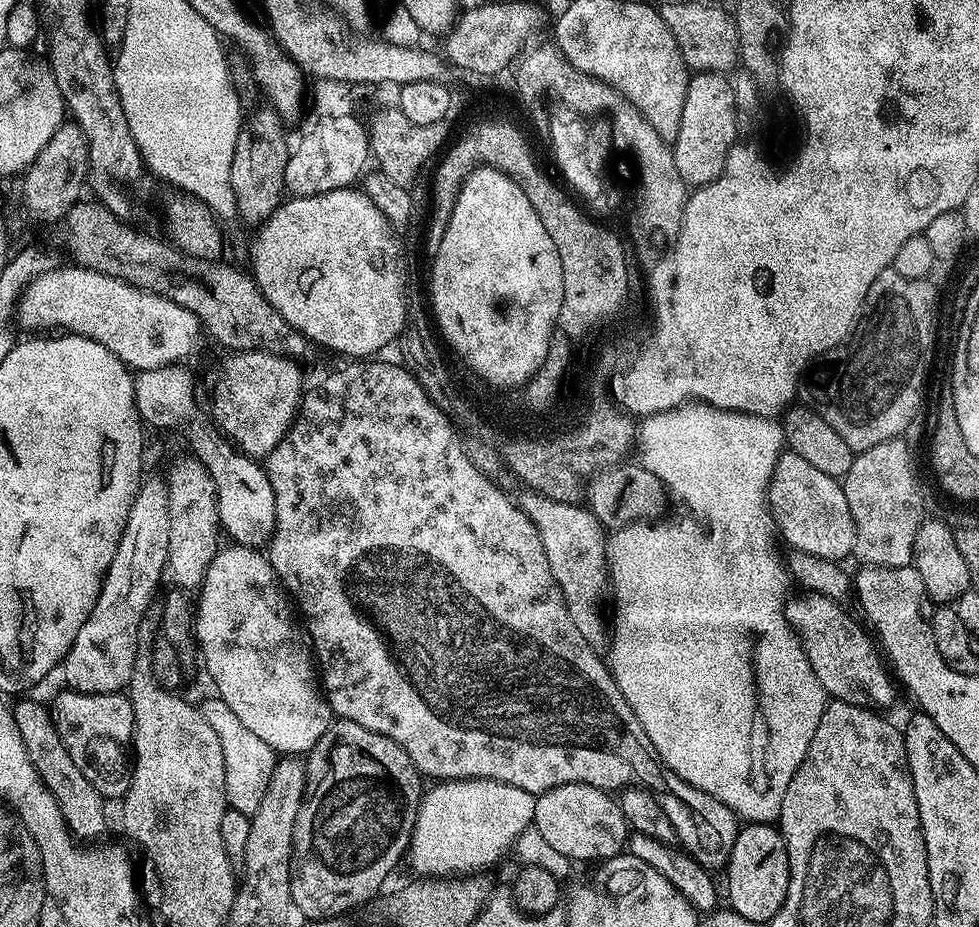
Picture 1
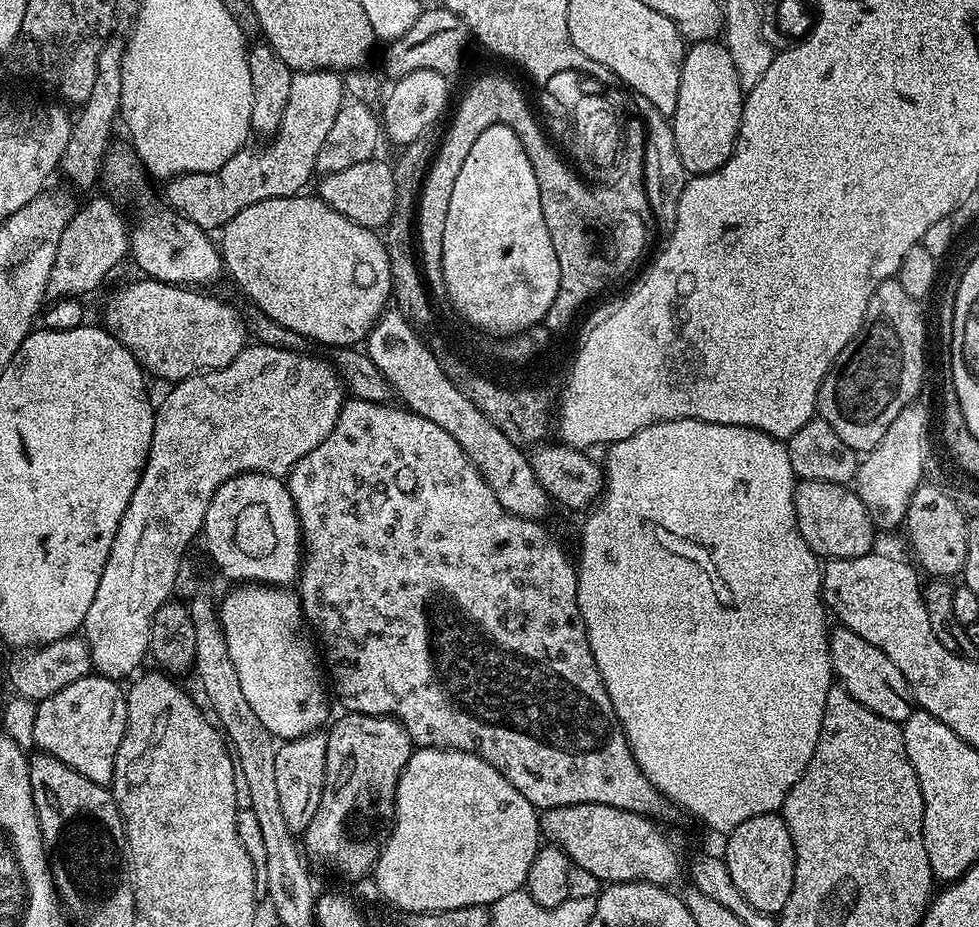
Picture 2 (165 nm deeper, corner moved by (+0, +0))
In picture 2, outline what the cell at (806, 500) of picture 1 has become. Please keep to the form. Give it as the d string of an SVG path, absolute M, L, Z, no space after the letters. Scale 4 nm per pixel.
M800 480L794 494L796 521L806 546L816 553L817 557L828 560L845 560L869 555L876 544L878 529L872 523L866 506L848 484L834 482L814 482Z

